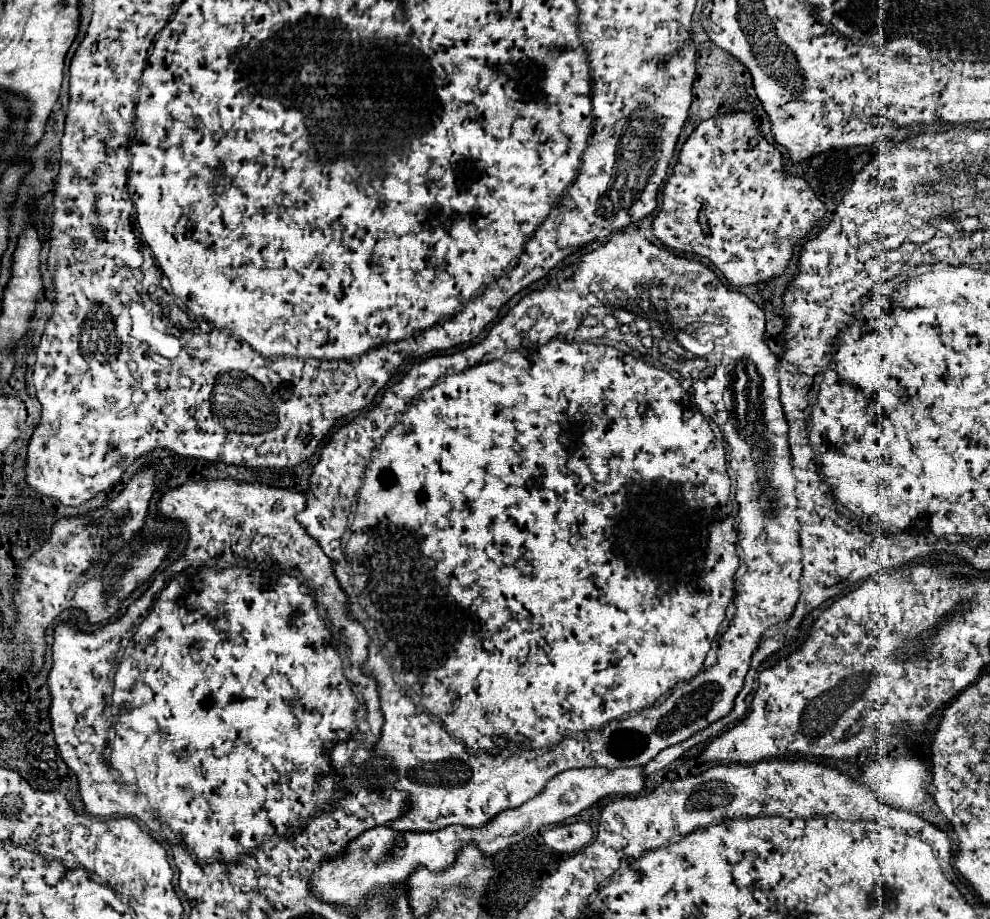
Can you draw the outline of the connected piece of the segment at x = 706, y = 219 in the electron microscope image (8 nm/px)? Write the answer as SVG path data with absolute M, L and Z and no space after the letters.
M730 112L730 114L724 114L722 118L714 116L710 120L700 122L698 128L684 142L684 146L680 150L680 156L678 156L678 164L674 166L674 172L672 172L672 176L668 178L668 182L666 182L666 186L662 190L662 196L664 196L664 204L662 204L660 212L658 212L658 216L654 218L654 236L662 242L662 246L666 246L668 250L674 250L674 252L690 252L690 254L698 254L698 256L708 258L726 276L726 280L732 286L736 286L736 288L740 288L740 286L752 286L752 284L768 284L774 278L782 276L786 272L786 266L792 260L794 246L800 244L802 238L826 216L826 206L812 192L810 184L802 176L794 176L794 174L786 172L784 156L780 154L780 150L774 144L770 144L762 136L762 132L758 132L758 122L748 112Z

